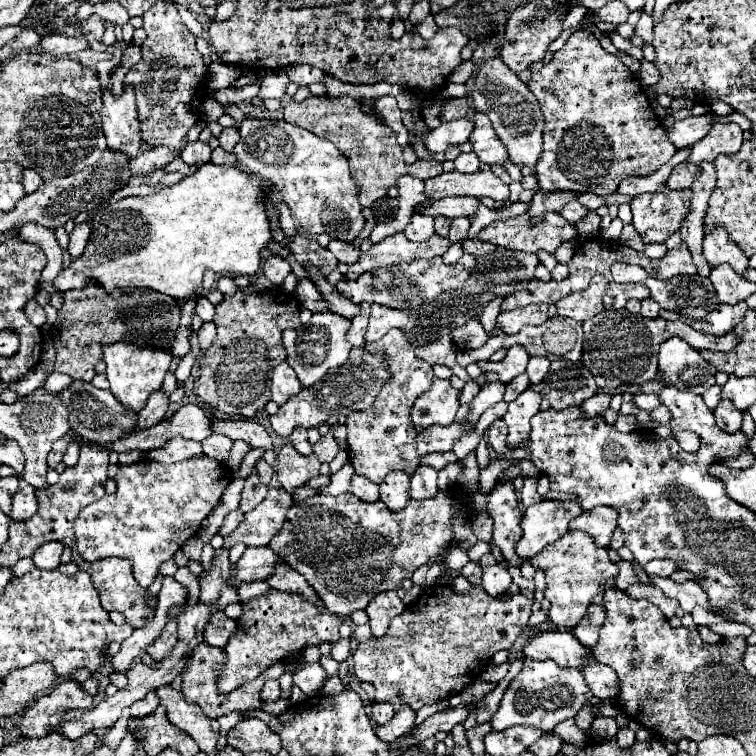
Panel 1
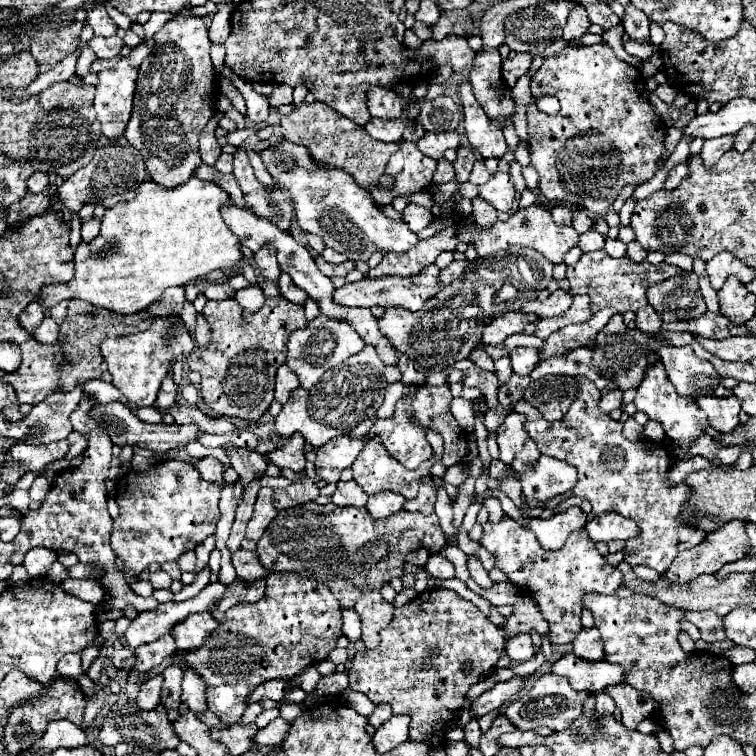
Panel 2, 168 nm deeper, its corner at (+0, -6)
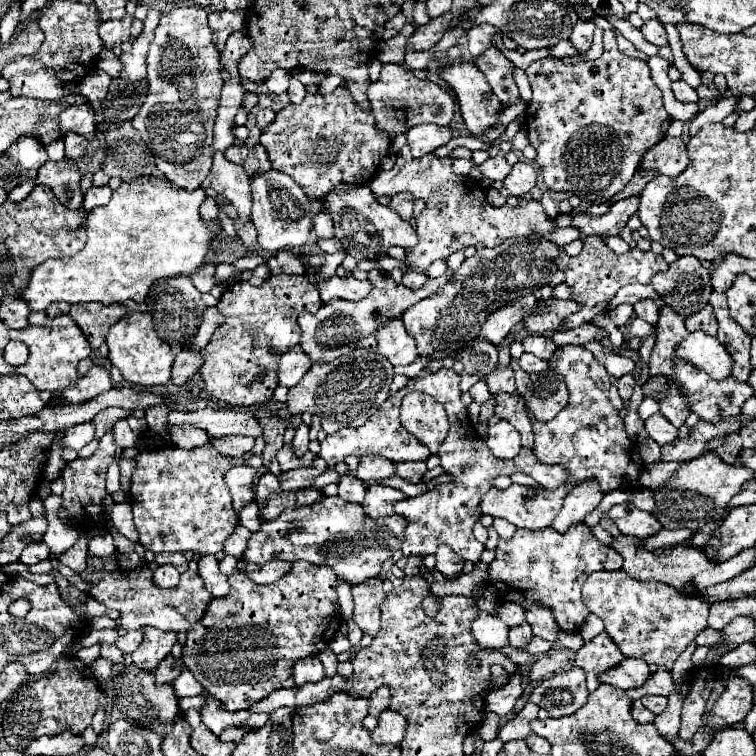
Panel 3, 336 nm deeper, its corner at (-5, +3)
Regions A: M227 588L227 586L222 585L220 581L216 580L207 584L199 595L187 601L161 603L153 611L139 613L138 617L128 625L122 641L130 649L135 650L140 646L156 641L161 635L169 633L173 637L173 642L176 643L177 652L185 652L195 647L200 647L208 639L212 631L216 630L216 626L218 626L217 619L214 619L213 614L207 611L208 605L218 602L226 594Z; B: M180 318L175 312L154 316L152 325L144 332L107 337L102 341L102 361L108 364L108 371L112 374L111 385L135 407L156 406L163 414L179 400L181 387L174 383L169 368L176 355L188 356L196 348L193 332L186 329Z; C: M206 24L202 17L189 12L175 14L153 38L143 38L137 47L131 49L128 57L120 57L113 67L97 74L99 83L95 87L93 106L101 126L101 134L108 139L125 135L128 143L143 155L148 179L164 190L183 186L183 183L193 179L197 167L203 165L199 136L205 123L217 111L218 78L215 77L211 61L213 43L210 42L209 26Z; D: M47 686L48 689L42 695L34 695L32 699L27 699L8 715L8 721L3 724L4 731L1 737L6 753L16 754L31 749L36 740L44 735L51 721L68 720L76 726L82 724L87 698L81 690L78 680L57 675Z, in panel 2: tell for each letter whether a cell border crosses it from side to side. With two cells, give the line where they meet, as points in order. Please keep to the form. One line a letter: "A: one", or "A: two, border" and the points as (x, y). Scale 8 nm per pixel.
A: two, border (206, 611), (196, 611), (187, 614), (176, 622), (169, 629), (169, 632)
B: two, border (168, 374), (161, 380), (154, 401), (156, 405)
C: two, border (153, 38), (154, 44), (151, 51), (139, 65), (131, 113), (123, 134)
D: one

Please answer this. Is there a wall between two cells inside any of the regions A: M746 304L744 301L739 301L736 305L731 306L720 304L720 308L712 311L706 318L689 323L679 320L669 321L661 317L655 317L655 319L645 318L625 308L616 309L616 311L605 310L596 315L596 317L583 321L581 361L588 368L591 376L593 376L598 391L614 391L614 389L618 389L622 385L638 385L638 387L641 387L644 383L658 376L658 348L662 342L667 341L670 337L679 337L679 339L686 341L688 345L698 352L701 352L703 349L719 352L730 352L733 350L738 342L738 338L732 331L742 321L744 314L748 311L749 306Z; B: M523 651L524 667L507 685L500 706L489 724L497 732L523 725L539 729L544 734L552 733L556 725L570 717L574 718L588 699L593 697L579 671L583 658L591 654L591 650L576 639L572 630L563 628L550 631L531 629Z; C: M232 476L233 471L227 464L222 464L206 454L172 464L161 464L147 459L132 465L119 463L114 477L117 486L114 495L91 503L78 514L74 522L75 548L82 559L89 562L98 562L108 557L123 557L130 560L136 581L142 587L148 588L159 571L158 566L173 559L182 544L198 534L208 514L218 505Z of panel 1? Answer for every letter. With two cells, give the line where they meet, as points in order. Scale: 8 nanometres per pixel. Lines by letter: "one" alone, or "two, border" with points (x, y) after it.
A: two, border (688, 323), (705, 333), (718, 335), (731, 332)
B: two, border (525, 658), (535, 660), (550, 659), (561, 666), (574, 666), (578, 668)
C: one

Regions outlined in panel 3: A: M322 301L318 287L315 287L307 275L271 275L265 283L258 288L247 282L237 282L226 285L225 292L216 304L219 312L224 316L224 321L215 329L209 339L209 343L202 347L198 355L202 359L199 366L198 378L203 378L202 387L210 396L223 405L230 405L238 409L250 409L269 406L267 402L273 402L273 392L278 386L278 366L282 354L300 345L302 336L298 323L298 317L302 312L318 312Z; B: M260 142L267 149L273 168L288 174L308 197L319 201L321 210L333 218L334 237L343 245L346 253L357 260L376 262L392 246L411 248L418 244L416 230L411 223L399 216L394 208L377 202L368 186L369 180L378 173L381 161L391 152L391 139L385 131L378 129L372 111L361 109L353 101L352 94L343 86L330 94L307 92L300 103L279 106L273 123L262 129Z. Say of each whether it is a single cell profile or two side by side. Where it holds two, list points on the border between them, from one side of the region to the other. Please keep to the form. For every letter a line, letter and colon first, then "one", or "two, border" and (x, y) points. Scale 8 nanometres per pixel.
A: one
B: two, border (367, 184), (339, 182), (319, 200)

